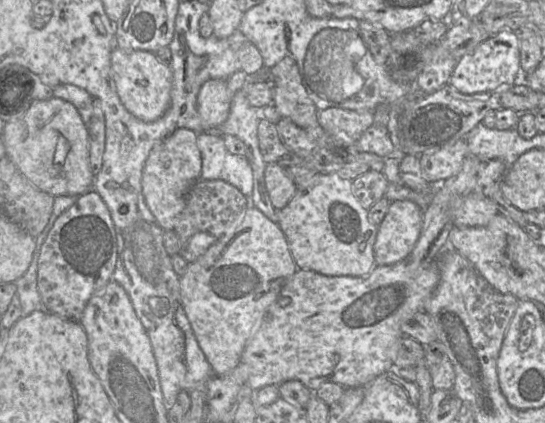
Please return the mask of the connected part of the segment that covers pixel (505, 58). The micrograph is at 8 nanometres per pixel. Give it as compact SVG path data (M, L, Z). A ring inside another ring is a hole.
M501 30L463 55L451 73L449 85L463 94L494 91L514 84L520 73L520 47L517 31Z

